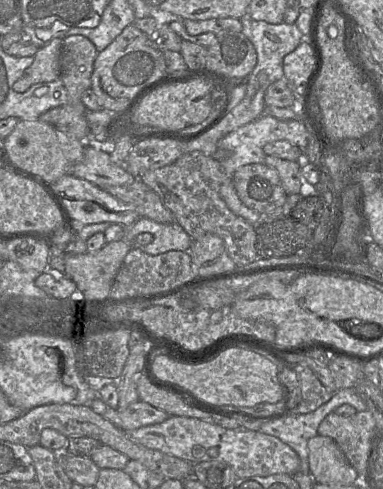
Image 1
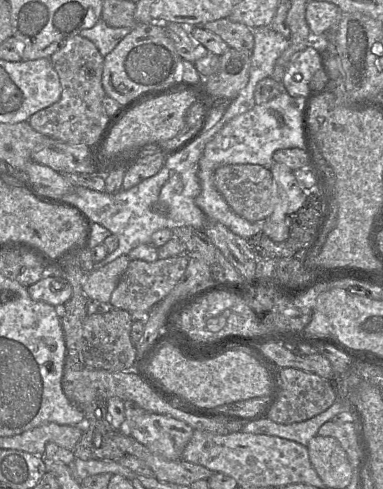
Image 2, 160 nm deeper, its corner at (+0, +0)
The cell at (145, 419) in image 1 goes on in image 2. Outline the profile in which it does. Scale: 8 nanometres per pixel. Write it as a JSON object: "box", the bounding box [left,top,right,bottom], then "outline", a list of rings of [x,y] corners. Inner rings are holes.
{"box":[131,412,194,461],"outline":[[[146,412],[139,417],[131,436],[154,454],[170,461],[182,460],[182,454],[194,429],[170,416]]]}

